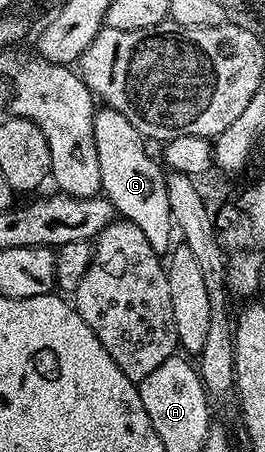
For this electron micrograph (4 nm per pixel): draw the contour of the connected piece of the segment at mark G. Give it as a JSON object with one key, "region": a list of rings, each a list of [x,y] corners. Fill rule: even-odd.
{"region":[[[106,107],[100,108],[95,114],[95,142],[97,143],[97,159],[101,162],[101,193],[110,201],[116,214],[124,221],[132,221],[137,227],[141,227],[141,232],[145,234],[145,239],[149,239],[149,247],[153,247],[153,251],[160,255],[166,254],[172,248],[173,240],[171,241],[171,233],[173,234],[173,222],[171,219],[171,212],[169,211],[169,195],[167,194],[167,178],[164,170],[161,168],[160,162],[155,161],[147,154],[145,138],[143,134],[137,131],[137,127],[133,127],[133,123],[129,123],[129,119],[125,119],[125,115],[121,115],[121,111],[115,111]]]}

